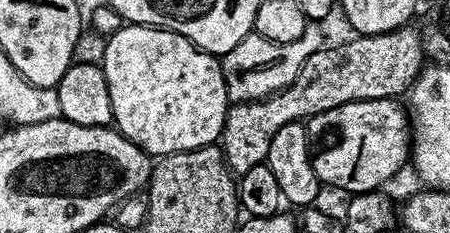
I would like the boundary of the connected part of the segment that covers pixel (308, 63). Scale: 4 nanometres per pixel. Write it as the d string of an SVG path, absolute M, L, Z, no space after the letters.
M403 26L375 36L355 35L335 48L323 46L304 62L298 77L278 92L249 104L234 104L227 111L222 127L220 147L226 165L235 174L252 170L265 161L272 138L280 126L305 122L336 106L361 100L388 100L401 97L421 74L424 57L419 29Z

